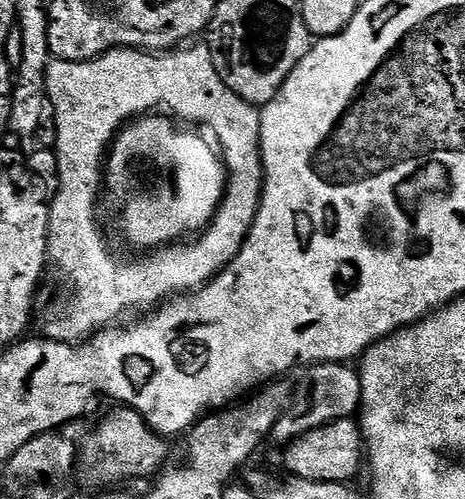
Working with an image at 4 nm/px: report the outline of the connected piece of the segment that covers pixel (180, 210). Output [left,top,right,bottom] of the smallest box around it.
[103,117,225,245]

